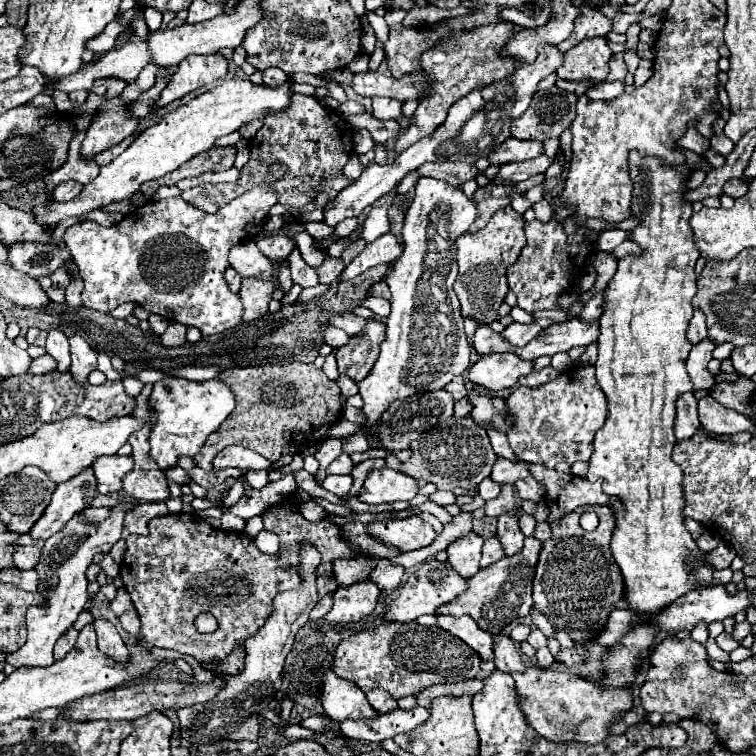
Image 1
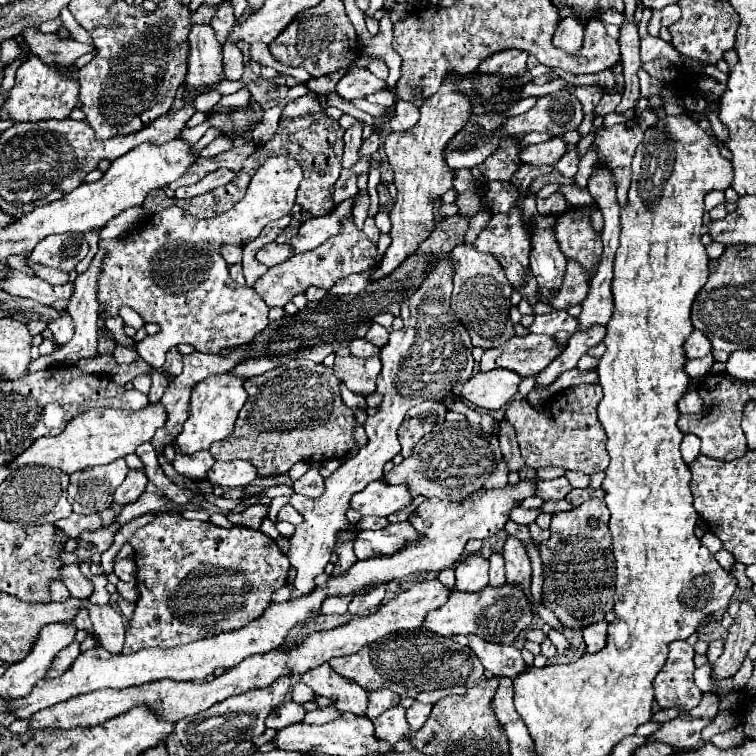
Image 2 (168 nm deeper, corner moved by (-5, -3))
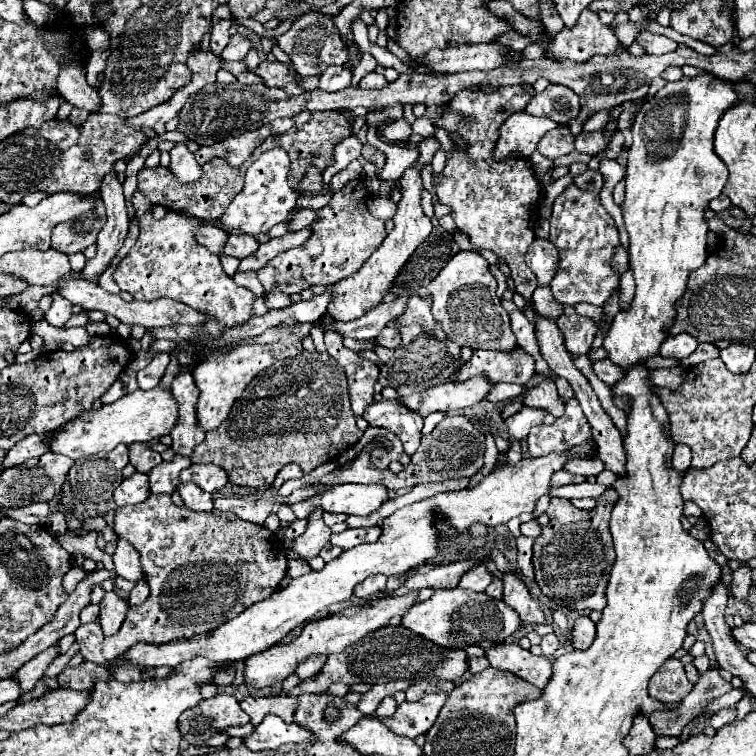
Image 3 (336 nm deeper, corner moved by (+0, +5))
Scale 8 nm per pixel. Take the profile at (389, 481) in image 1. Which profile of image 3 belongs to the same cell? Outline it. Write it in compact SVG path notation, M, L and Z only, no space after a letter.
M341 484L323 496L315 496L311 500L291 504L291 510L297 518L307 518L313 508L323 508L325 512L343 512L355 516L367 516L383 502L389 500L389 490L383 484Z

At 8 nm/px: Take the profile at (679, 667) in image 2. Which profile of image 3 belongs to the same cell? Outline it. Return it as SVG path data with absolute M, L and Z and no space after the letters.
M671 656L651 678L649 696L665 704L679 704L687 696L687 692L691 692L691 688L693 684L685 676L683 662Z

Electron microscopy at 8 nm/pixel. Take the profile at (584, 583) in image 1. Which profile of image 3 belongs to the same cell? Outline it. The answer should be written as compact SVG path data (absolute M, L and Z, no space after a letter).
M605 494L597 498L593 510L579 510L563 498L551 500L545 512L549 516L549 524L543 526L541 536L535 538L533 566L541 592L557 606L565 606L577 612L605 608L605 588L615 560L609 532L611 508L613 500L607 500Z

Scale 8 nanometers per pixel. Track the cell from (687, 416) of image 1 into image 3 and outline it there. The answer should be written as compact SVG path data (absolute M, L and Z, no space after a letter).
M677 444L675 452L673 452L673 468L679 472L685 472L691 466L691 448L687 448L687 444Z

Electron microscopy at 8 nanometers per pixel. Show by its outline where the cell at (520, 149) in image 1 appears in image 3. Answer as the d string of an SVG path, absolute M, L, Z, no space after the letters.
M559 126L555 130L549 130L537 144L537 152L543 154L545 158L553 160L557 156L563 156L563 154L569 154L573 152L573 142L575 142L575 136L571 134L571 130L567 126Z

